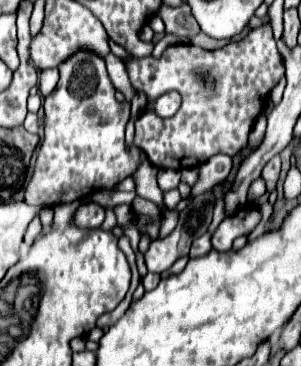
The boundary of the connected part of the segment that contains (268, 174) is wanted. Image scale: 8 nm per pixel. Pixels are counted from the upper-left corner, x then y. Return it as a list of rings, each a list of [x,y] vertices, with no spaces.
[[[274,156],[262,170],[262,178],[266,182],[266,192],[274,192],[276,190],[276,182],[280,176],[280,156]]]

